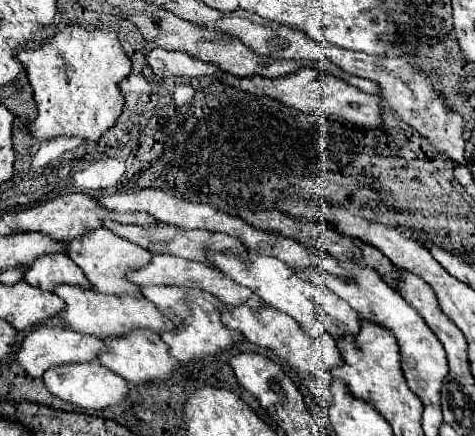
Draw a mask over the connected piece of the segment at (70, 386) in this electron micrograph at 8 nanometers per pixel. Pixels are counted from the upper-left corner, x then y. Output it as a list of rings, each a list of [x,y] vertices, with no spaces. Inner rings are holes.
[[[96,360],[86,364],[66,364],[66,366],[52,368],[44,374],[44,384],[54,396],[88,410],[104,410],[108,406],[118,406],[120,402],[124,402],[130,390],[128,382],[122,376],[114,374],[112,370],[108,370]]]

